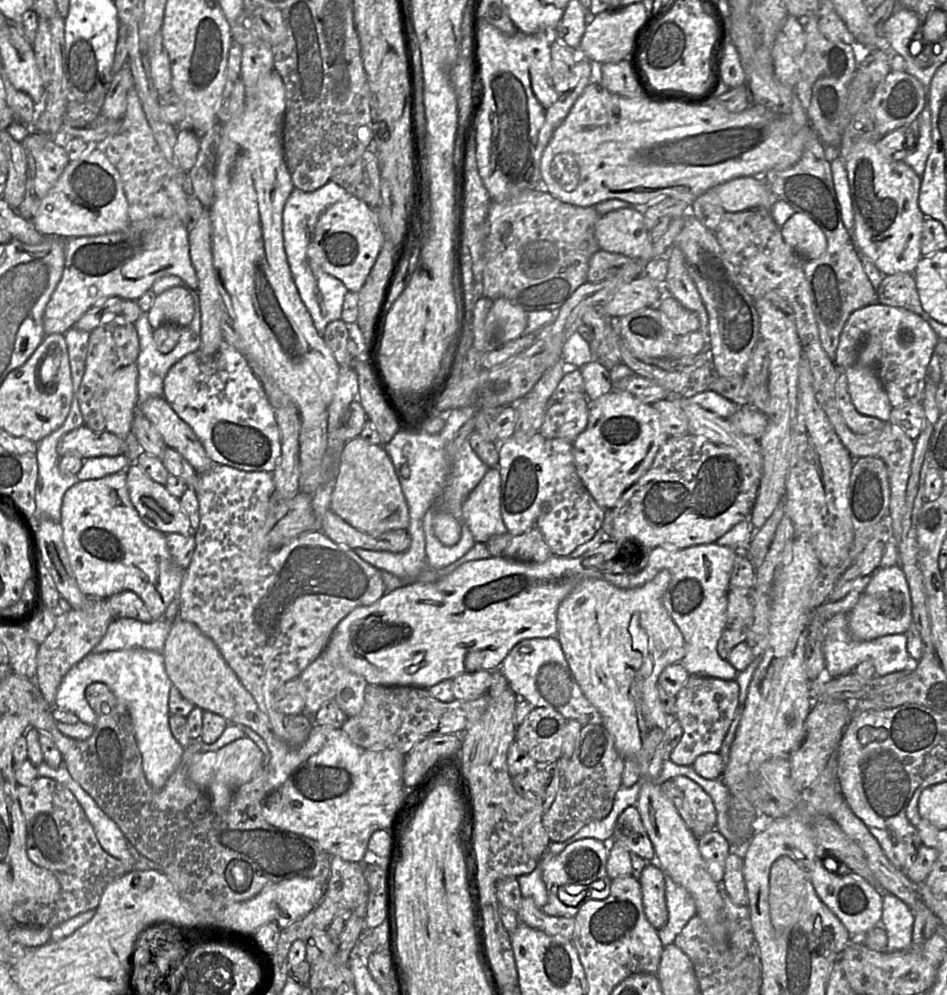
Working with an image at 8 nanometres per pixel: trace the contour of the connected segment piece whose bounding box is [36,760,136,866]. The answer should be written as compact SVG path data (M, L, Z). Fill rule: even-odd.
M63 760L60 767L50 767L43 761L36 768L39 777L54 779L74 794L91 822L99 843L108 854L121 860L126 865L133 866L135 864L136 859L128 848L128 841L121 828L99 807L96 801L80 784L71 777L67 768L63 766Z

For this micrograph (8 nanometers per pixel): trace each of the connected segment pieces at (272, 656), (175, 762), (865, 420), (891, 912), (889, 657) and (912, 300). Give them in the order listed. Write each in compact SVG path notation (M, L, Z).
M214 464L207 472L199 474L198 488L194 490L199 501L200 524L192 532L195 536L196 546L181 584L178 617L183 621L196 624L205 635L214 641L226 662L235 671L245 688L253 695L260 710L268 717L274 734L291 746L300 746L309 737L315 723L303 714L288 715L275 710L273 706L274 695L287 681L298 678L302 671L323 652L334 628L346 615L357 607L374 603L386 593L382 571L363 561L353 549L336 544L318 529L313 529L294 538L288 544L269 554L261 549L260 530L265 524L269 501L275 492L272 475L269 472L244 471L231 466Z
M128 648L104 653L89 653L64 676L54 707L76 714L81 722L95 726L98 715L88 703L85 691L94 682L106 684L128 708L142 754L145 776L155 790L161 790L179 766L185 747L174 737L169 718L169 696L174 686L169 678L162 651Z
M844 371L836 379L835 393L839 412L852 432L868 434L882 428L885 424L885 422L877 418L862 415L856 410L848 392Z
M883 893L883 914L881 924L887 932L886 950L895 952L913 946L912 932L915 913L901 899Z
M839 613L824 625L822 651L826 663L826 677L834 678L847 675L861 662L870 660L875 676L884 676L903 670L913 671L918 660L912 659L907 652L906 634L886 635L874 640L862 641L853 638L848 627L848 615Z
M913 273L885 275L876 289L877 303L905 309L922 315L924 312Z

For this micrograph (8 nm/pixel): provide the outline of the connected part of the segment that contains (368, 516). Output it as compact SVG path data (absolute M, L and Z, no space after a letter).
M360 436L347 441L342 450L330 506L345 522L366 533L406 530L409 525L407 502L389 455L382 444L370 444Z

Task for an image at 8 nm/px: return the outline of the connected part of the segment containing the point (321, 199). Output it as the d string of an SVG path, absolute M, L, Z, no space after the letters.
M333 181L313 192L294 188L283 211L284 247L290 271L301 300L321 335L330 322L341 319L344 298L349 291L343 282L324 272L314 261L314 231L319 217L328 207L350 196L349 192Z

